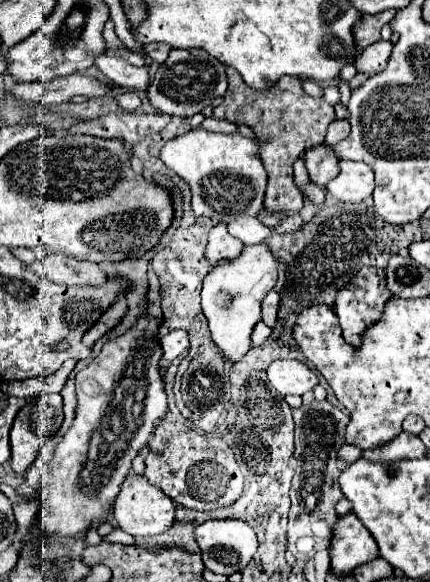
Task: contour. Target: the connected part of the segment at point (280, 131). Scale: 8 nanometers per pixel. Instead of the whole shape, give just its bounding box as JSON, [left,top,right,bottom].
[213,68,335,228]

